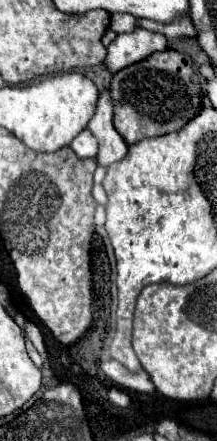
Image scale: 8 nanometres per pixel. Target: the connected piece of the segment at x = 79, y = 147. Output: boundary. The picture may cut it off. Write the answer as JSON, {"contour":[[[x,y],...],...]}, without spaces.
{"contour":[[[82,130],[82,132],[72,140],[70,148],[76,152],[78,158],[96,158],[98,140],[92,136],[90,130]]]}

